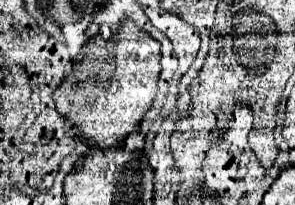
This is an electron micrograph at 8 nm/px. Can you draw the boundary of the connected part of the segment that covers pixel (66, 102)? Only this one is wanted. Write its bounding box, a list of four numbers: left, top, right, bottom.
[56,23,160,149]

